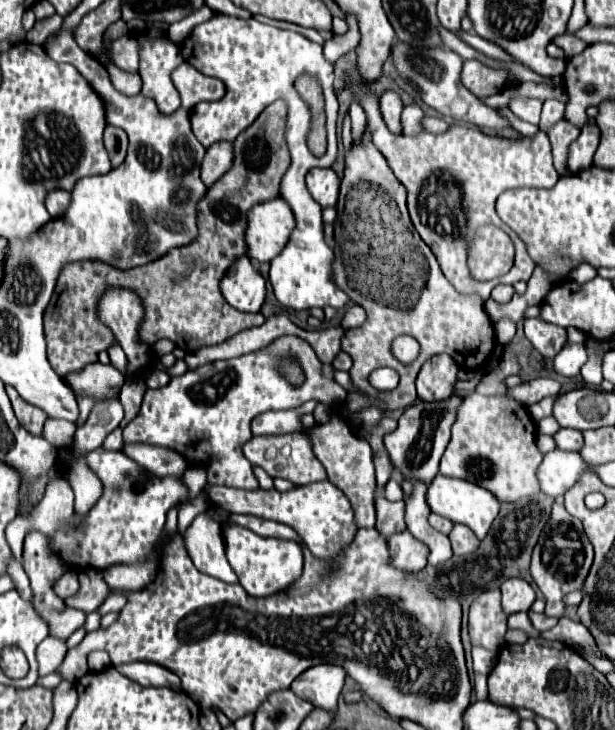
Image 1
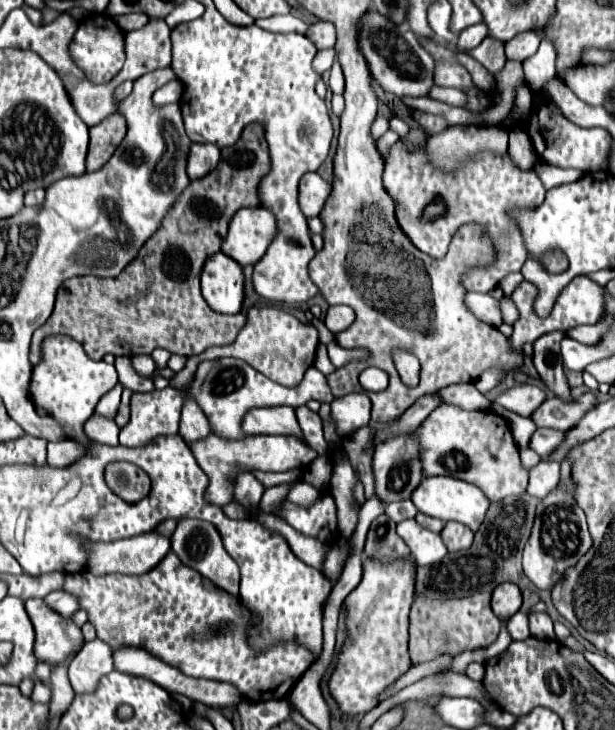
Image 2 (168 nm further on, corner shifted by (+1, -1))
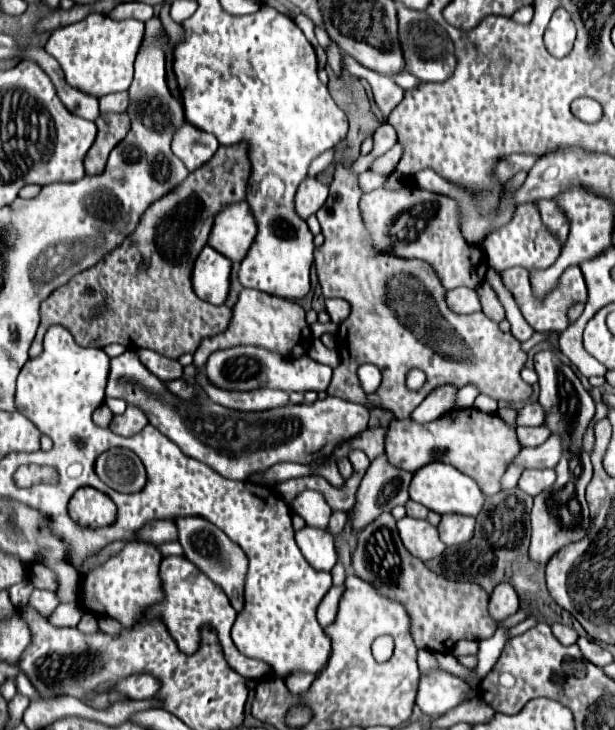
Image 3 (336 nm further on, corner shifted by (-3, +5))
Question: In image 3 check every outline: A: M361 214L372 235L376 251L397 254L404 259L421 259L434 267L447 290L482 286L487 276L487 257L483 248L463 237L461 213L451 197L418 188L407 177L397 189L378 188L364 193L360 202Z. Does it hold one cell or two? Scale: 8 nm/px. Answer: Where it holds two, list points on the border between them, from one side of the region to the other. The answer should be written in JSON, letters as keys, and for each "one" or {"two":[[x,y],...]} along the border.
{"A":"one"}

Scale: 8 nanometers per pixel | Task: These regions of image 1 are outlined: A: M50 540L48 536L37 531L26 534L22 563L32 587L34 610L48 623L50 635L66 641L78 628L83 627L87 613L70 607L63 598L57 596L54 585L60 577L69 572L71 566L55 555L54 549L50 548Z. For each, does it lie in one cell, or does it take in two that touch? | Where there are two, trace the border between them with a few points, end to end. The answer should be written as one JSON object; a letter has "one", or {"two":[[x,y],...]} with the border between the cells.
{"A":"one"}

